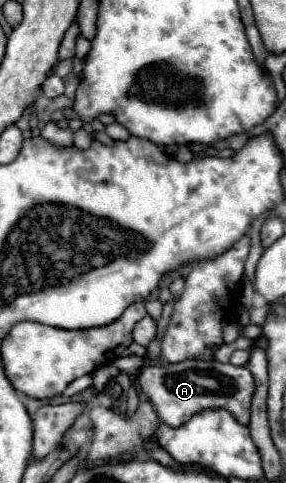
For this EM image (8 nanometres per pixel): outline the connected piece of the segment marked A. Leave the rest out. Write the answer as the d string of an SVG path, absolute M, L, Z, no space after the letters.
M181 361L175 365L145 365L137 373L141 393L153 403L155 413L169 427L181 427L187 419L201 409L221 407L237 417L239 423L249 423L249 407L255 391L253 377L247 367L223 365L219 361Z

